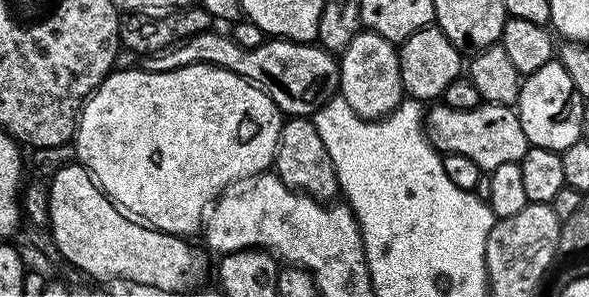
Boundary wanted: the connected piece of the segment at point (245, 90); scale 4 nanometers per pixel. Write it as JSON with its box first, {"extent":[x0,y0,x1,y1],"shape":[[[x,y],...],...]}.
{"extent":[72,65,284,235],"shape":[[[192,65],[180,67],[178,70],[160,71],[153,73],[152,70],[143,67],[137,69],[115,68],[102,80],[98,90],[86,100],[86,106],[78,117],[78,128],[72,142],[73,148],[78,148],[77,160],[89,171],[91,177],[98,182],[103,193],[121,207],[127,214],[141,219],[152,229],[159,229],[162,233],[175,235],[190,235],[203,228],[204,214],[208,206],[234,181],[242,181],[246,177],[257,177],[259,173],[267,172],[275,164],[278,140],[281,137],[284,114],[278,109],[273,99],[261,88],[247,78],[234,74],[230,70],[221,69],[214,65]]]}

